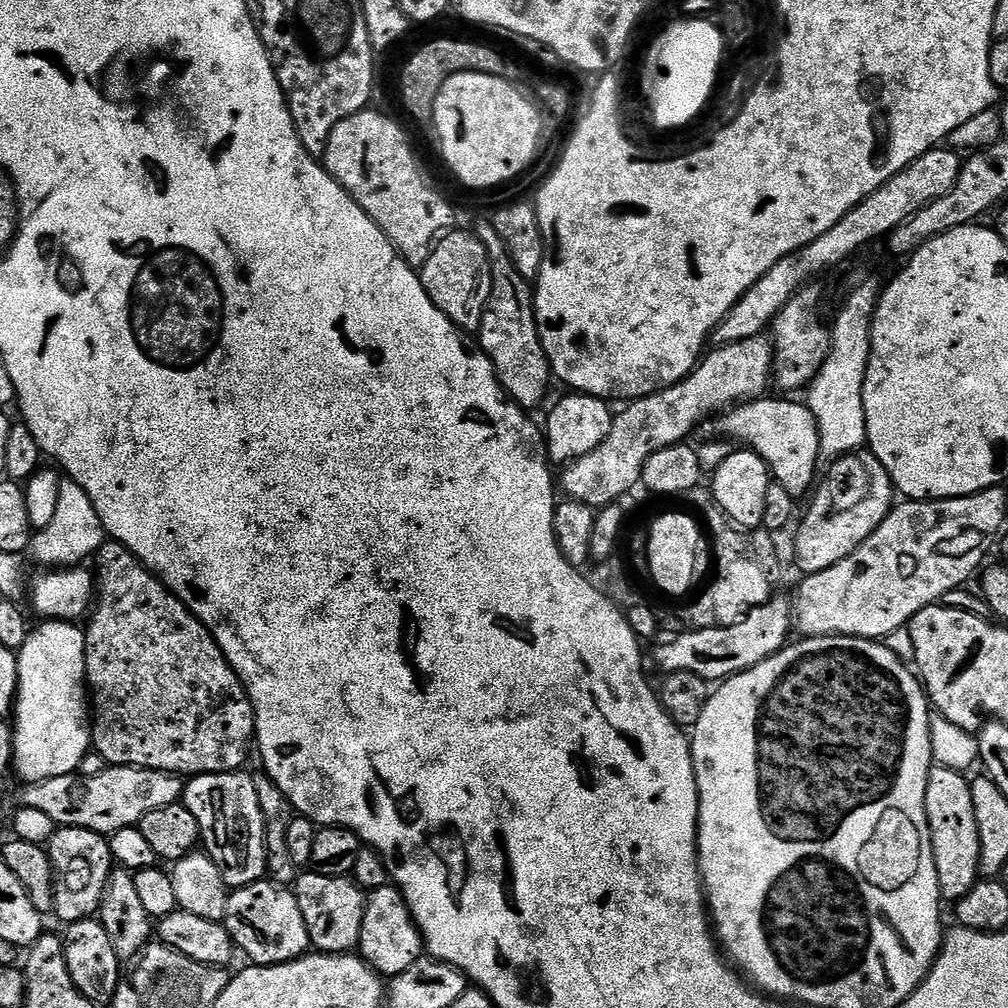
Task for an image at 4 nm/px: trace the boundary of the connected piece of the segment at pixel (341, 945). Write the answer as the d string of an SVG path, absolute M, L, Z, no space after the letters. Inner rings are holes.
M304 870L296 877L294 891L298 898L298 907L302 910L302 918L306 918L306 930L310 934L312 948L317 953L348 954L359 945L366 893L355 879L348 876L323 876L311 870Z

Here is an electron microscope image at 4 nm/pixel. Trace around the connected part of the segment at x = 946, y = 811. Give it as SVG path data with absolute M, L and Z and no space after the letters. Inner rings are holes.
M933 767L926 786L926 814L932 835L940 895L945 901L958 901L970 894L970 890L981 879L978 818L974 818L974 798L969 777L949 768Z

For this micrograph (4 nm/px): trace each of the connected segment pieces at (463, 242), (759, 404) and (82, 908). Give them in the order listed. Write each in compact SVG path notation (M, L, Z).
M449 231L439 237L428 253L428 260L419 269L420 281L430 294L434 306L450 318L458 327L469 333L475 333L482 322L486 302L490 298L492 285L492 263L486 254L486 246L471 231Z
M792 398L768 399L745 402L725 411L715 421L715 435L720 438L731 438L736 442L748 440L747 447L757 452L768 463L775 483L780 484L793 498L801 498L800 496L804 495L807 497L818 480L816 467L822 463L816 419L807 403L795 404L792 401L795 399Z
M57 827L48 840L46 851L52 869L56 872L56 893L54 894L54 916L64 926L77 924L80 920L95 917L103 902L108 880L114 871L112 851L105 837L85 828Z

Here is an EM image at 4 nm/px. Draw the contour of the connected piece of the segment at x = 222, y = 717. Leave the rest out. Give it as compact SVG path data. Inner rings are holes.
M111 538L105 539L103 546L96 551L94 557L94 607L86 620L84 641L86 642L87 685L90 689L90 704L94 709L94 719L91 721L92 748L101 755L108 766L122 768L149 768L159 772L170 772L173 776L191 778L203 776L206 772L239 772L248 760L248 751L253 751L256 735L256 711L245 690L243 682L232 669L222 650L216 645L214 637L208 633L208 628L200 621L175 592L172 592L155 574L148 571L140 559L126 546Z

